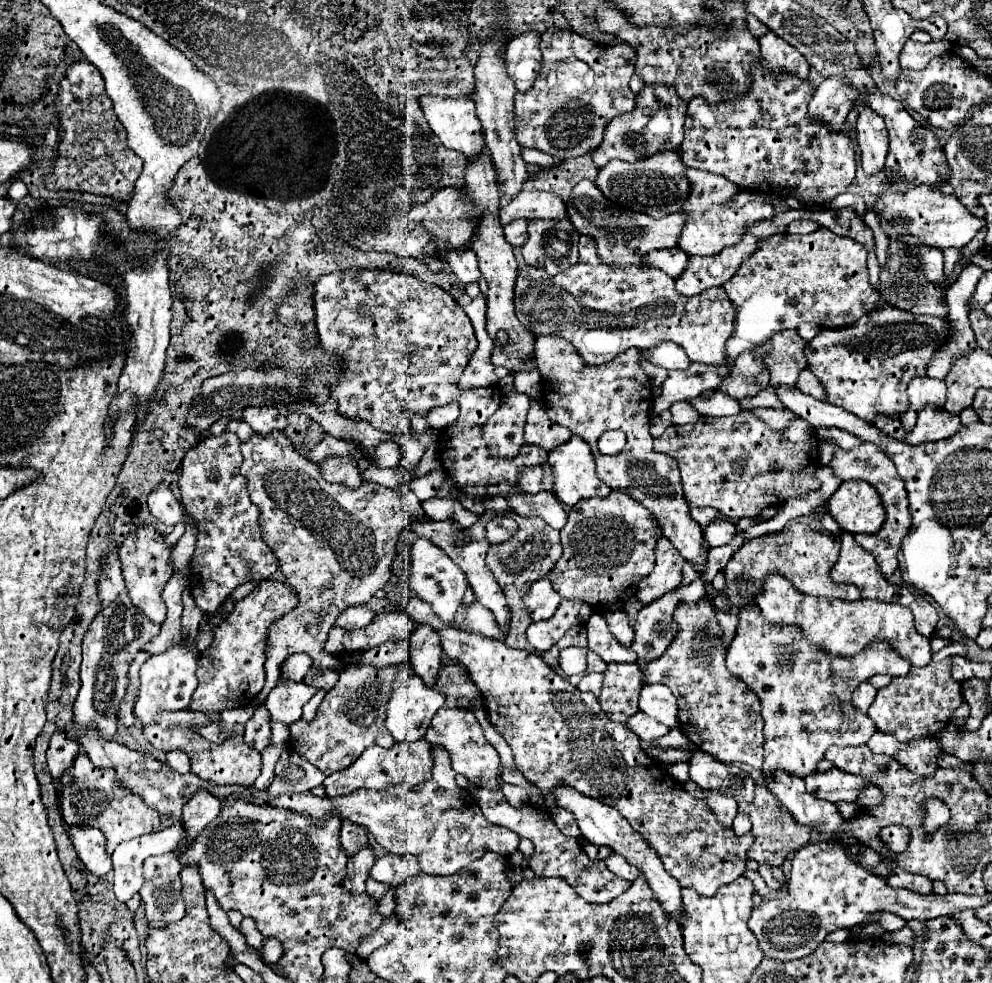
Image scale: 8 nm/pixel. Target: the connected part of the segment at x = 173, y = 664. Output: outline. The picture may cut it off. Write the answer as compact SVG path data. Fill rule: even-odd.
M178 643L172 649L150 657L142 669L140 669L140 693L134 705L136 717L142 721L142 725L154 723L154 717L160 711L180 711L188 709L188 703L196 691L198 679L196 679L196 665L198 665L198 649L192 643Z

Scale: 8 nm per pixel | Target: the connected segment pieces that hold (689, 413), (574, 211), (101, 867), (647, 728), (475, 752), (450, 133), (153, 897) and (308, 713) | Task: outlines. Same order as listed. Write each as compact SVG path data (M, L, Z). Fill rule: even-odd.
M678 401L670 407L672 413L672 421L674 425L684 425L684 423L696 423L700 419L700 415L694 411L694 407L688 401Z
M586 179L572 189L570 199L566 201L566 211L578 233L584 233L596 241L598 255L602 257L602 261L618 267L628 267L628 265L640 267L640 255L646 255L654 249L674 247L678 243L678 237L686 221L684 213L672 213L662 219L652 219L642 213L616 207L598 191L598 187L592 181Z
M70 827L70 837L74 841L78 857L84 861L90 873L106 875L108 871L112 871L112 859L106 853L106 837L100 829Z
M636 713L636 715L632 715L630 719L628 719L628 723L626 723L640 739L660 739L660 737L664 737L670 729L666 727L666 725L660 725L656 719L652 719L652 717L648 717L648 715L644 715L644 713Z
M448 705L440 707L436 717L432 719L432 725L428 727L428 733L424 737L430 745L440 745L442 749L448 751L452 769L464 777L468 777L470 783L476 787L486 787L486 789L500 789L496 781L496 769L500 765L500 757L496 749L486 741L484 731L480 723L476 721L472 711L462 711L462 709L452 709Z
M424 95L424 97L420 97L420 107L424 111L424 117L426 117L430 129L440 137L440 141L444 143L444 147L460 151L466 157L474 157L476 153L482 151L484 139L482 139L482 133L480 133L480 121L476 121L474 101L470 97L452 99L452 97Z
M164 853L144 861L144 885L140 889L146 907L146 921L156 929L184 917L184 897L180 883L178 853Z
M320 689L320 691L318 691L310 701L304 705L302 714L302 719L304 719L304 721L311 721L314 718L319 705L325 698L326 694L327 692L325 690Z

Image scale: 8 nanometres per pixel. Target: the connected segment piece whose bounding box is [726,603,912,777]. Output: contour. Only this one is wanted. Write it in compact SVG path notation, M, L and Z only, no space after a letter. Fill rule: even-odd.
M756 603L744 605L744 609L738 613L738 627L726 655L726 665L738 679L742 679L758 695L762 703L764 737L766 737L762 773L768 775L772 769L780 767L798 777L814 773L816 763L824 759L824 753L828 751L830 745L856 747L868 743L868 739L876 731L876 725L868 715L864 715L852 705L852 691L864 679L870 679L872 675L878 673L890 673L892 677L898 677L908 673L912 667L890 645L884 645L884 641L878 641L876 645L862 649L856 657L832 657L832 653L824 653L824 649L808 645L808 641L804 641L804 633L800 633L796 625L778 627L768 623Z

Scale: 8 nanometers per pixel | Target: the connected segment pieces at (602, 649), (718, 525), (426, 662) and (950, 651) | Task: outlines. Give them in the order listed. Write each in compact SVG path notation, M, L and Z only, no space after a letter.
M594 613L594 617L586 623L588 631L588 649L598 653L606 663L630 663L636 661L636 655L630 655L630 649L624 649L618 645L618 641L606 633L606 621L600 613Z
M716 519L704 529L704 539L710 547L726 545L734 539L734 535L738 535L738 531L736 531L734 523L728 519Z
M430 625L414 627L410 657L414 663L416 675L424 681L424 685L434 687L436 677L440 673L440 637Z
M953 642L951 645L943 648L941 651L932 654L933 661L941 661L948 656L960 655L967 656L967 650L963 644Z

